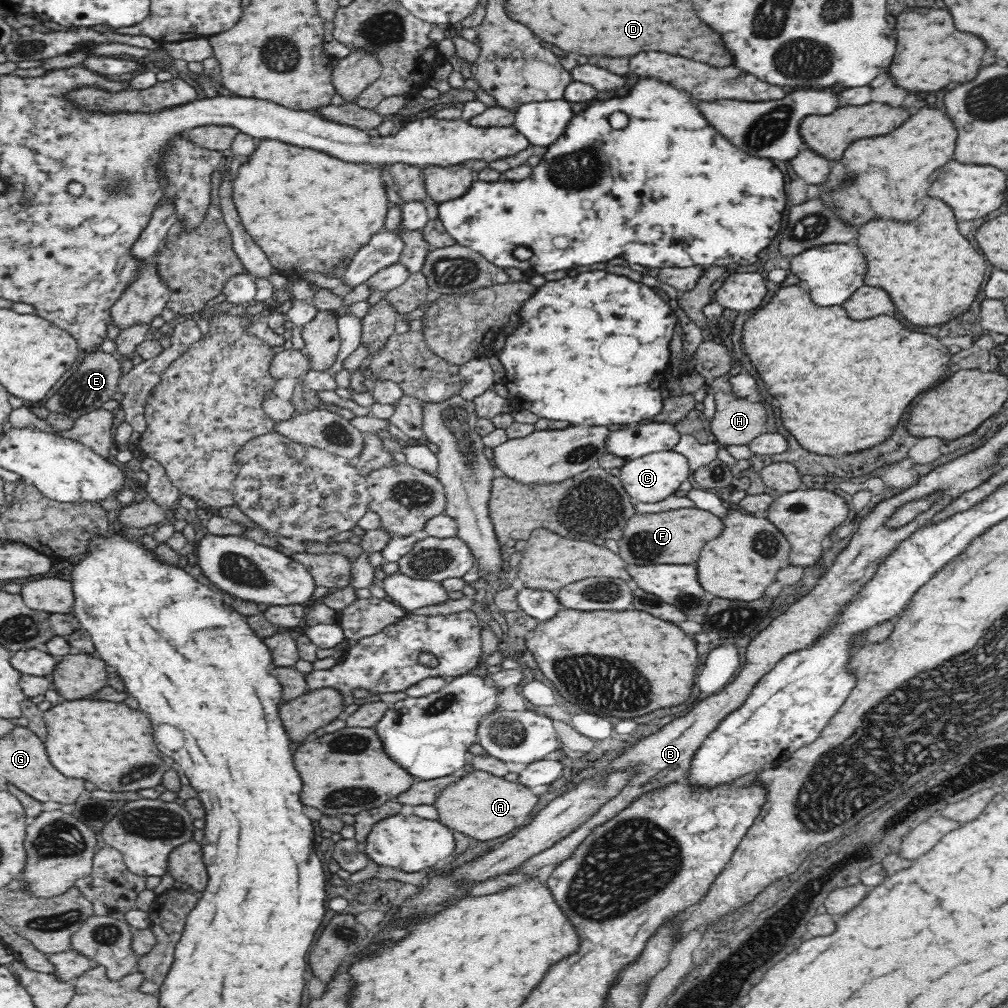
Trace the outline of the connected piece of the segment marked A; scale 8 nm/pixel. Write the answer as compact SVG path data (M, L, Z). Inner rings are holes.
M473 771L460 782L444 788L432 805L438 810L437 818L444 826L476 840L492 840L522 825L536 802L538 798L522 784L506 782L504 778L492 776L488 772Z

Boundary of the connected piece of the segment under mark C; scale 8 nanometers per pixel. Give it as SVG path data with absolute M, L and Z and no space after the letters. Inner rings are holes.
M675 451L656 452L630 462L627 461L620 470L619 479L635 503L660 502L674 495L682 482L690 480L692 472L687 459Z

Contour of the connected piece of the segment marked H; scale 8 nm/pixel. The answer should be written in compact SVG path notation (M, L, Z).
M728 377L709 381L716 399L716 415L711 420L711 432L723 445L749 444L765 432L767 420L763 404L751 400L737 400L734 397Z

